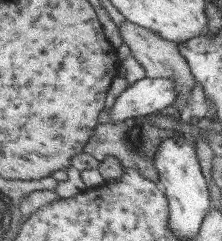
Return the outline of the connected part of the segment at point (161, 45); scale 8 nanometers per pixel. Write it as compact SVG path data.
M127 20L118 28L123 42L130 48L133 58L145 70L146 75L151 78L172 78L176 80L180 95L175 106L179 108L186 107L185 101L190 97L190 91L192 91L192 87L196 85L197 81L195 80L195 75L191 72L189 62L186 61L185 55L181 53L178 45L174 41L162 38L154 30Z

